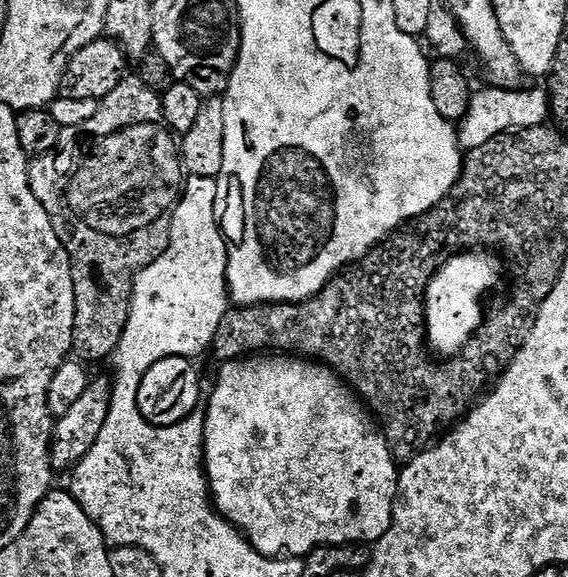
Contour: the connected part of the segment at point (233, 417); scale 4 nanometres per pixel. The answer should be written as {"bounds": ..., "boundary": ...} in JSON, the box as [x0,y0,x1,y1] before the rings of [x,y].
{"bounds":[204,354,400,558],"boundary":[[[267,354],[264,356],[252,356],[244,358],[233,358],[233,361],[225,363],[215,382],[215,386],[211,392],[211,396],[207,398],[205,407],[207,410],[204,411],[205,426],[204,426],[204,456],[205,456],[205,473],[209,480],[210,497],[214,502],[214,507],[222,516],[225,517],[229,523],[236,526],[237,530],[241,532],[243,536],[249,541],[257,552],[264,554],[270,558],[303,558],[309,555],[317,548],[324,546],[328,547],[342,547],[351,546],[356,544],[355,542],[367,542],[367,544],[376,543],[381,539],[383,534],[390,528],[390,522],[393,520],[393,506],[397,499],[397,488],[400,480],[399,466],[398,463],[391,456],[391,452],[387,446],[387,440],[383,436],[383,431],[380,427],[374,428],[373,420],[374,417],[368,412],[368,409],[364,406],[364,403],[358,398],[358,395],[353,390],[344,384],[346,381],[334,370],[326,365],[310,361],[305,358],[284,356],[281,354]]]}

